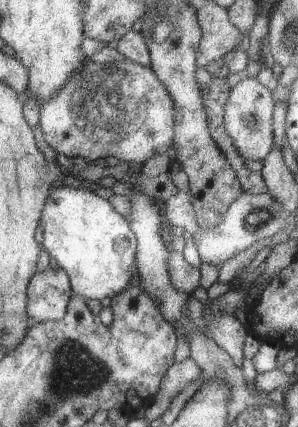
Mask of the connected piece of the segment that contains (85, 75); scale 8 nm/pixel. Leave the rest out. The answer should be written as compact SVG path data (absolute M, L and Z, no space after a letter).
M128 59L102 65L88 61L52 100L40 107L39 113L44 140L68 158L82 156L96 162L112 155L119 161L142 165L152 156L166 154L177 167L175 103L151 66Z

